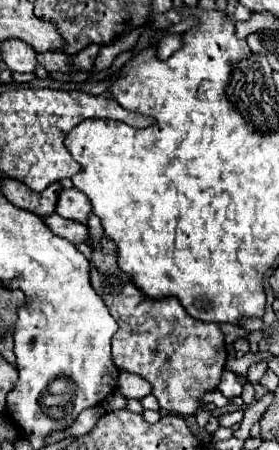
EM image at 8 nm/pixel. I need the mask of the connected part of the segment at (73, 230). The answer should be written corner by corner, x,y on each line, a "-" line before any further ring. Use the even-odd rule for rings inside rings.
53,213
51,217
47,217
45,223
49,225
49,229
51,229
55,235
59,235
59,237
75,243
75,245
89,241
89,227
83,225
83,223
63,219
63,217
59,217
57,213

